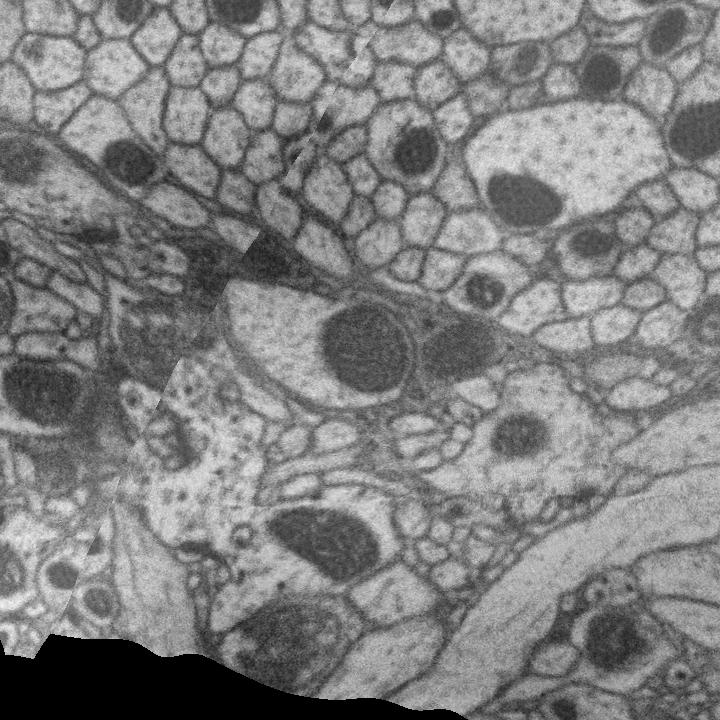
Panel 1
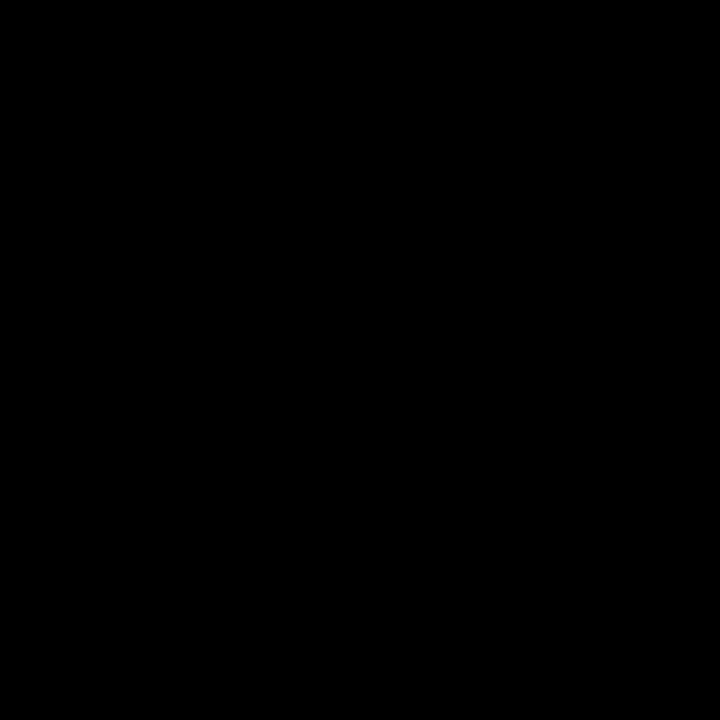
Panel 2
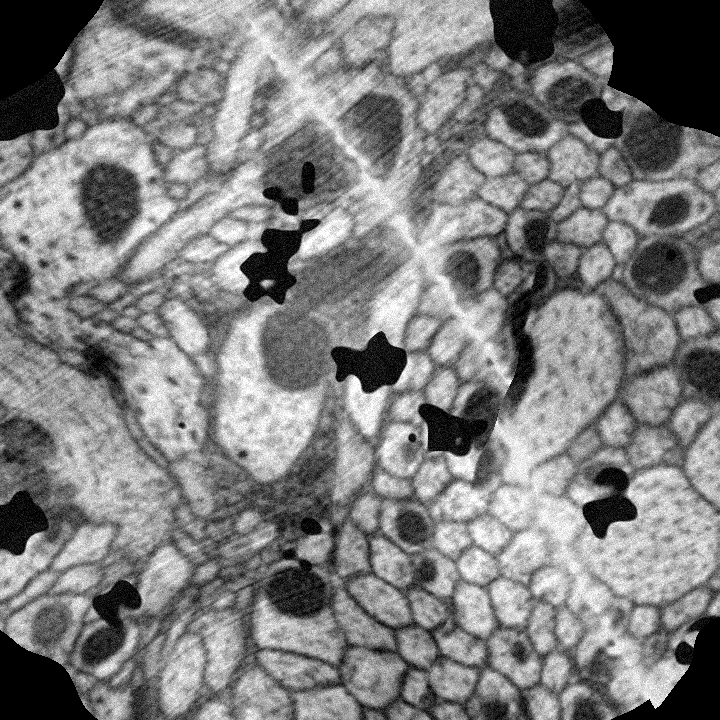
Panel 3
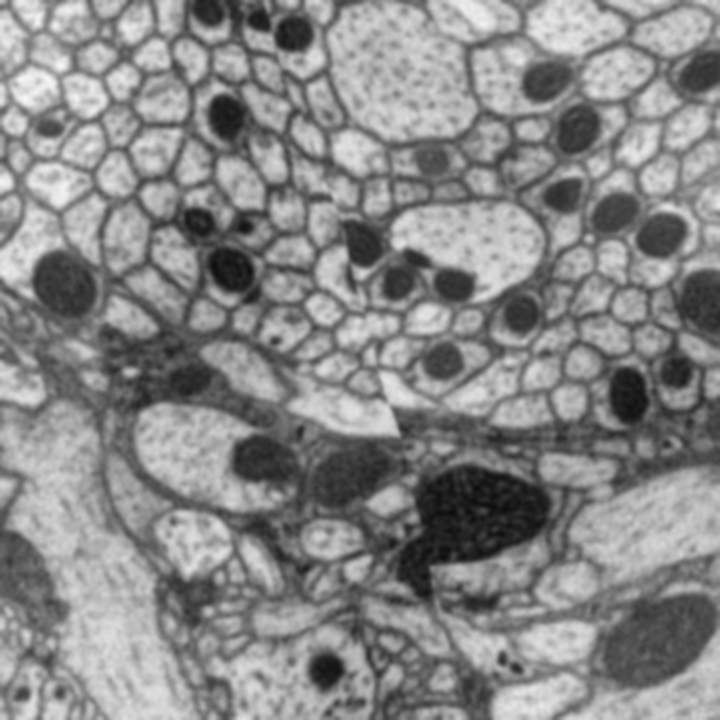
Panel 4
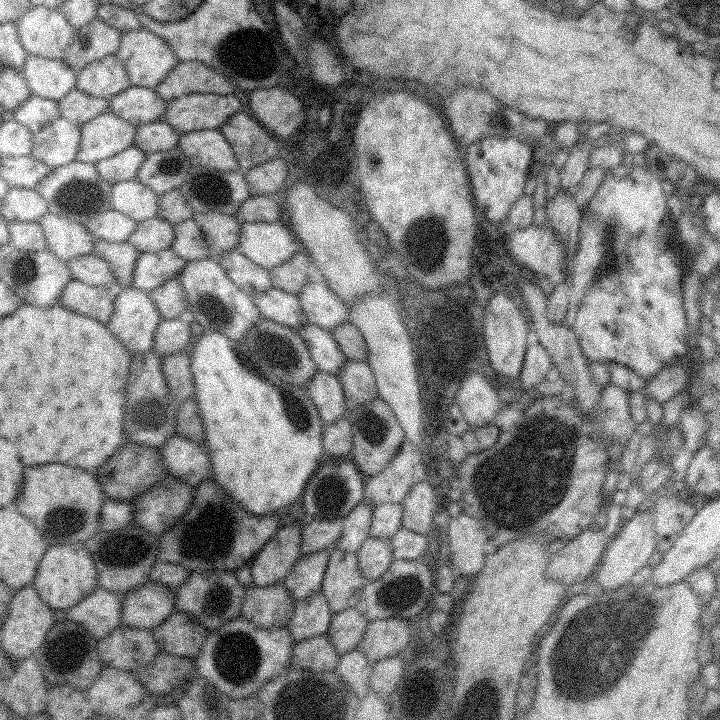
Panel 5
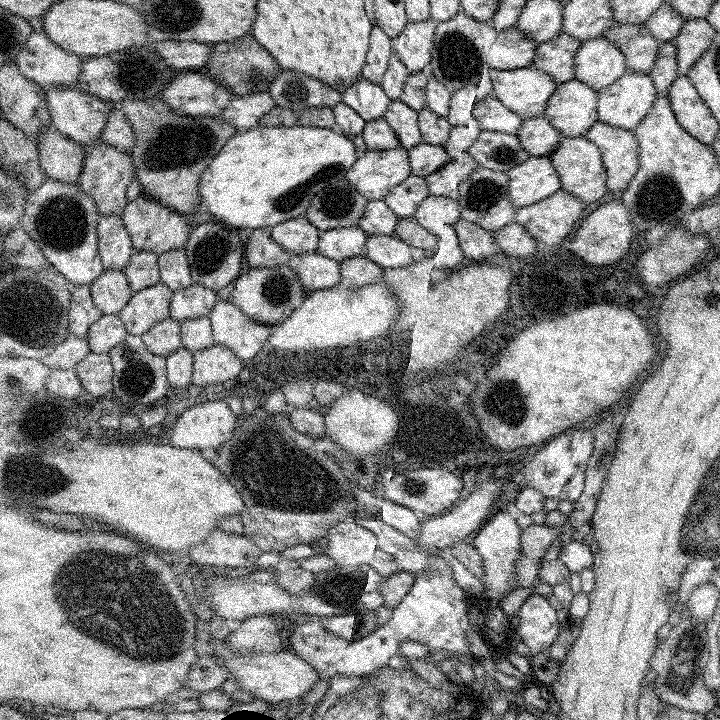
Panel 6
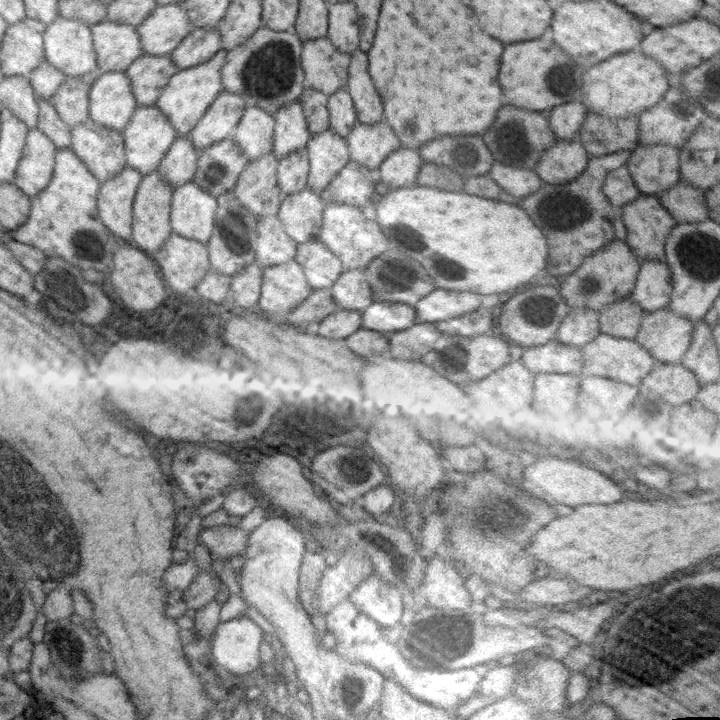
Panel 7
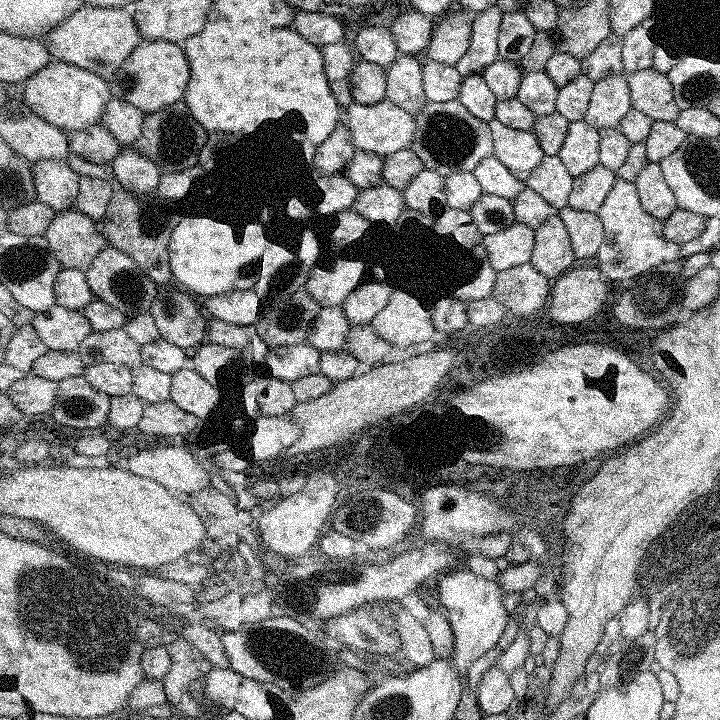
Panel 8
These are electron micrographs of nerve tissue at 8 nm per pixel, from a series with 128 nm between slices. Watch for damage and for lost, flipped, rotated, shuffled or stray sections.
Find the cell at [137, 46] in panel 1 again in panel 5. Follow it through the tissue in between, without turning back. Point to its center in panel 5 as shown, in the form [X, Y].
[103, 79]

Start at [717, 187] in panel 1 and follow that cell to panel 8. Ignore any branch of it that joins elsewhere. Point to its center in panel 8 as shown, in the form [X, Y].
[72, 293]

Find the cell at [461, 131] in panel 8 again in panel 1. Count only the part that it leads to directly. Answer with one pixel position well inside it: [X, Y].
[293, 2]

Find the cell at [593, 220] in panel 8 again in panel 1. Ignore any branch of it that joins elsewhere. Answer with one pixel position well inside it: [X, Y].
[143, 104]

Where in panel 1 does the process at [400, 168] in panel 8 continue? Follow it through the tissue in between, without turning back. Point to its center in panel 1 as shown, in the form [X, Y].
[411, 43]

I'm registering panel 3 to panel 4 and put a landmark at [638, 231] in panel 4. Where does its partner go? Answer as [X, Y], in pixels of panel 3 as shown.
[654, 229]

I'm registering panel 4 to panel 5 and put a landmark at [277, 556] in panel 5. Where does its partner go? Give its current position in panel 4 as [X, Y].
[573, 268]

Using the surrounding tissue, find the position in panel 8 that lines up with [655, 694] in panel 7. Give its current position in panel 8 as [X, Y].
[84, 679]

